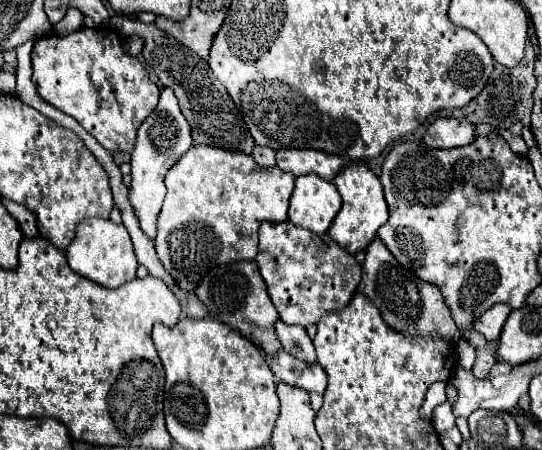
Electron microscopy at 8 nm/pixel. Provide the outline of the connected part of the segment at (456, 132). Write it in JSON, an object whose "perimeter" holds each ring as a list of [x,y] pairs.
{"perimeter":[[[437,117],[425,133],[425,143],[429,147],[449,149],[449,147],[465,147],[475,139],[475,125],[463,117]]]}

